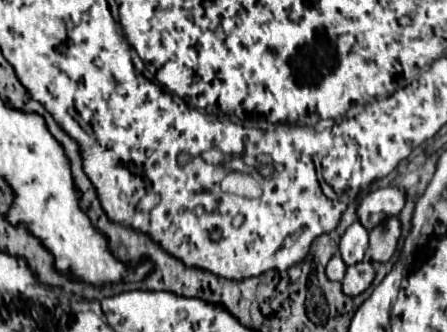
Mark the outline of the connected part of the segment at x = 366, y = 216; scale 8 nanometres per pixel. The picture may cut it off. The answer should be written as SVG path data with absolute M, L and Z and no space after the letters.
M395 185L381 187L363 197L359 205L359 221L371 231L381 223L383 217L387 219L399 215L403 205L405 205L405 193L399 187Z

